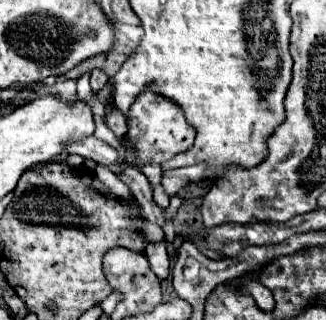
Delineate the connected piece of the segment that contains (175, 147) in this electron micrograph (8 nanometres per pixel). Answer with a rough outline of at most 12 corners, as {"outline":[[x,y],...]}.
{"outline":[[151,89],[127,113],[121,145],[137,163],[193,147],[181,107]]}

